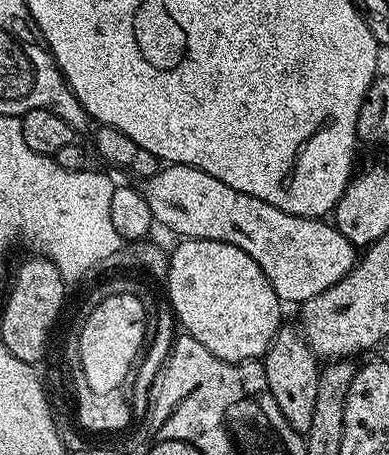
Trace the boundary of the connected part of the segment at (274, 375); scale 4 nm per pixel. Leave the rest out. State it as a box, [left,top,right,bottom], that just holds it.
[262,324,322,435]

